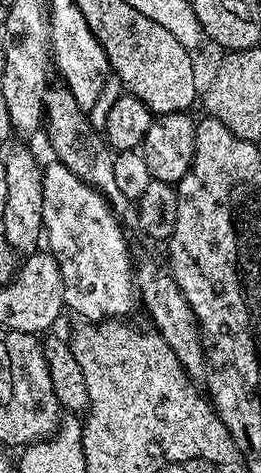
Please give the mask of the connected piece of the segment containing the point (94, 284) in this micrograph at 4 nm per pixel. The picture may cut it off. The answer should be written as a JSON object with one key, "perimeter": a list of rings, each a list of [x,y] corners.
{"perimeter":[[[50,161],[44,164],[43,179],[43,239],[48,250],[59,265],[65,290],[65,306],[71,312],[82,315],[82,320],[90,324],[102,321],[113,321],[118,317],[129,317],[133,306],[139,303],[139,292],[135,286],[135,259],[129,256],[129,243],[125,240],[126,232],[113,215],[109,203],[94,187],[89,187],[71,169],[63,164]]]}

